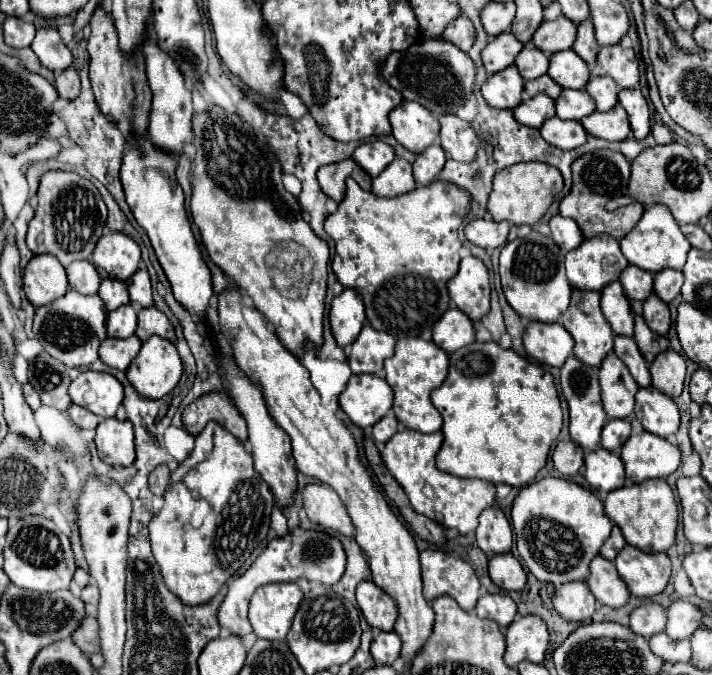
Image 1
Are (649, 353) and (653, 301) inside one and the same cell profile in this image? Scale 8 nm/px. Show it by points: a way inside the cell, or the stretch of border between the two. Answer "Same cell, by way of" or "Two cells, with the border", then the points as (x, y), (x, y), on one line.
Two cells, with the border (641, 303), (642, 316), (644, 317), (646, 324), (650, 327), (650, 330), (652, 330), (652, 332), (655, 332), (656, 334), (667, 335)

